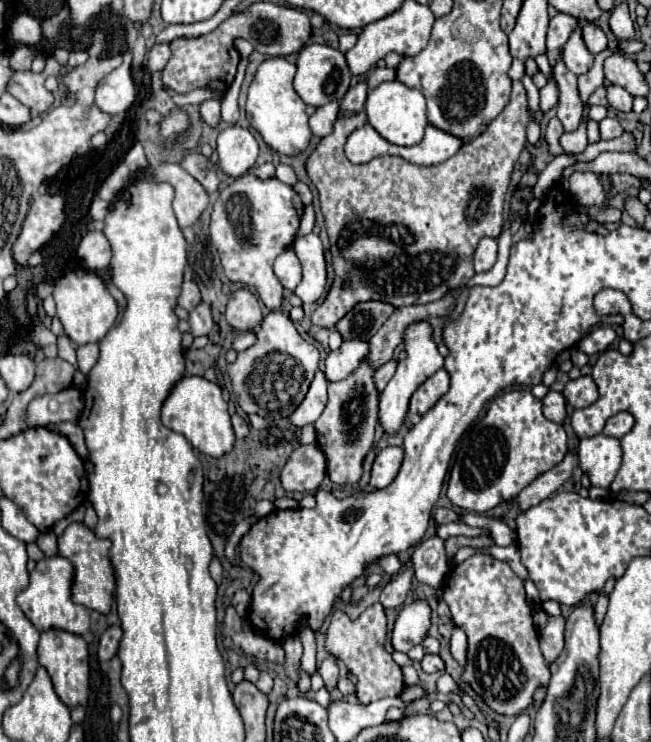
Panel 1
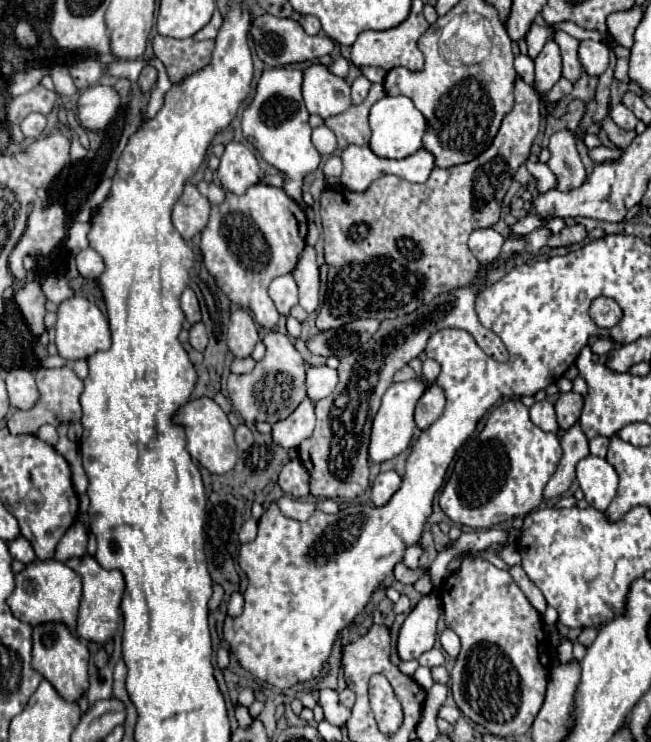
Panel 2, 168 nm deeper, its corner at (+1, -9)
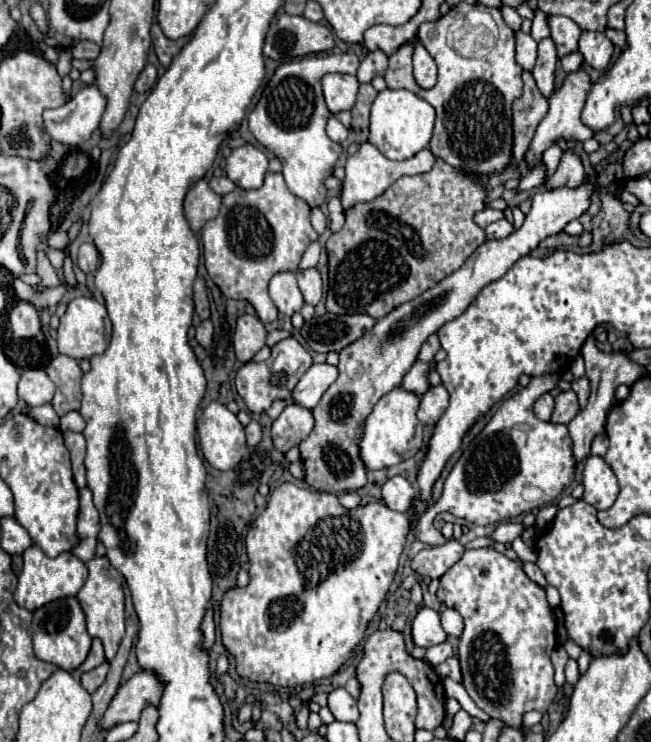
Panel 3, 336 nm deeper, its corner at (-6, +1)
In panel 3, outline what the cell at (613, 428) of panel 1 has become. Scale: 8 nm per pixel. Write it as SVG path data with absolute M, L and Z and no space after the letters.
M605 434L595 436L595 440L593 440L593 444L591 444L591 454L593 454L593 456L605 456L607 446L609 446L609 440L607 440Z

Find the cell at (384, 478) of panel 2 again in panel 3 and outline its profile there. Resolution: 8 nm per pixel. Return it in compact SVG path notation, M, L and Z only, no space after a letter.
M403 476L389 478L383 486L383 502L395 512L411 510L415 498L417 498L415 488Z

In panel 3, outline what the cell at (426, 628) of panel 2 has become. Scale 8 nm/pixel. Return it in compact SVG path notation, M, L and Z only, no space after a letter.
M421 608L413 620L413 642L415 646L431 648L447 640L447 634L439 622L439 614L433 608Z

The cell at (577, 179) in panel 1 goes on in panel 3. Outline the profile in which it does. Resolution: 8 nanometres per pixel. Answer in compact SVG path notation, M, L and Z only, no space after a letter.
M565 152L561 158L561 164L557 168L557 172L549 178L549 182L545 184L547 190L555 190L555 188L577 188L583 182L583 164L581 160L573 154L573 152Z

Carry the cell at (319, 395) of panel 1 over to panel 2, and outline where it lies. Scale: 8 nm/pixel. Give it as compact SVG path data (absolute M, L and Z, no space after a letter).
M304 398L286 420L280 420L272 426L272 438L284 448L298 448L300 442L312 434L314 424L314 402L310 398Z

